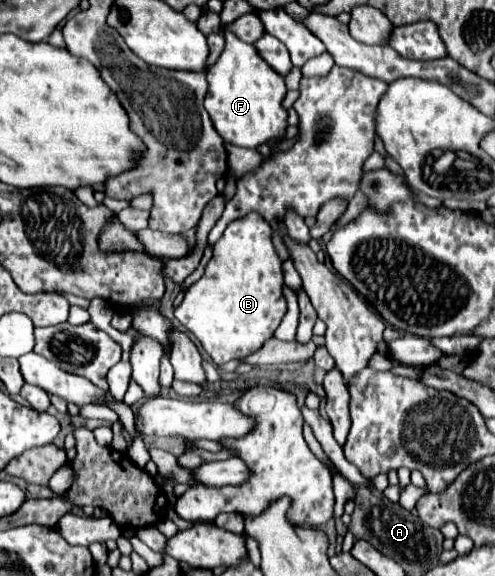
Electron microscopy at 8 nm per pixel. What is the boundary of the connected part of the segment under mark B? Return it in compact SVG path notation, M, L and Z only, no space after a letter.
M249 213L227 225L221 239L213 245L213 257L209 259L203 277L187 289L181 305L175 309L175 317L187 331L191 331L201 341L201 347L215 365L225 365L231 359L249 357L251 353L261 349L267 339L273 337L287 311L281 289L283 271L281 259L277 257L271 243L271 227L257 213Z

